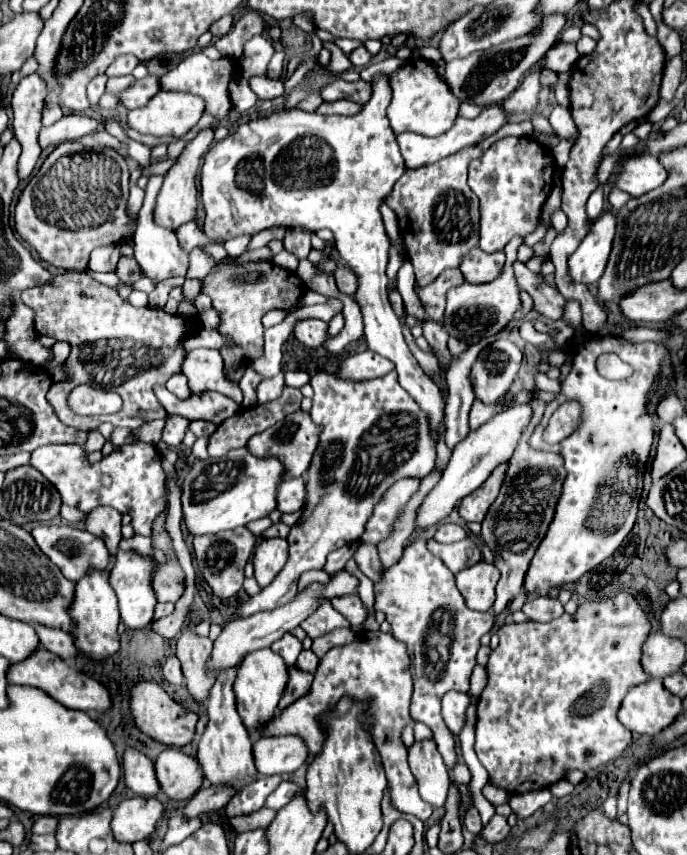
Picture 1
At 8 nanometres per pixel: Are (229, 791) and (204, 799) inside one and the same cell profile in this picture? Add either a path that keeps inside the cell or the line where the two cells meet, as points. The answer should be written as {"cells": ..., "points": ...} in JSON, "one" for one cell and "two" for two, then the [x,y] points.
{"cells":"one","points":[[208,799]]}

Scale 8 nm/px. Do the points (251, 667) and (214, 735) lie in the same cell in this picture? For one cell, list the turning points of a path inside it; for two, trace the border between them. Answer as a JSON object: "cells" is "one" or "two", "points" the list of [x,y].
{"cells":"two","points":[[239,665],[239,671],[233,686],[236,696],[236,707],[244,727],[252,736]]}

